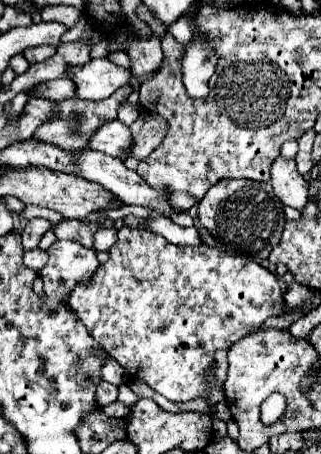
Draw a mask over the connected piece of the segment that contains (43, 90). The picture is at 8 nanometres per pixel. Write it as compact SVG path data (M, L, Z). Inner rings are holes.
M54 79L54 81L46 81L36 85L30 95L32 97L44 97L44 99L56 99L56 101L64 101L64 99L72 99L78 97L76 95L76 87L72 85L74 81L66 79Z

